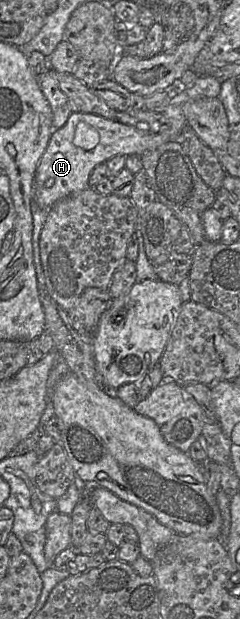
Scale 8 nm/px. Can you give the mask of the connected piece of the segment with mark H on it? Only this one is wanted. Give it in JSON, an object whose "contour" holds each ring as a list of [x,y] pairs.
{"contour":[[[197,77],[193,86],[186,88],[175,97],[170,97],[168,106],[162,112],[167,124],[160,125],[158,133],[140,131],[135,126],[124,125],[95,114],[72,112],[66,123],[52,132],[40,158],[34,174],[32,201],[42,209],[49,209],[67,196],[91,188],[88,181],[92,170],[110,158],[116,155],[140,157],[146,151],[154,150],[164,143],[179,142],[180,134],[186,125],[183,105],[194,98],[218,98],[221,84],[215,77]]]}

